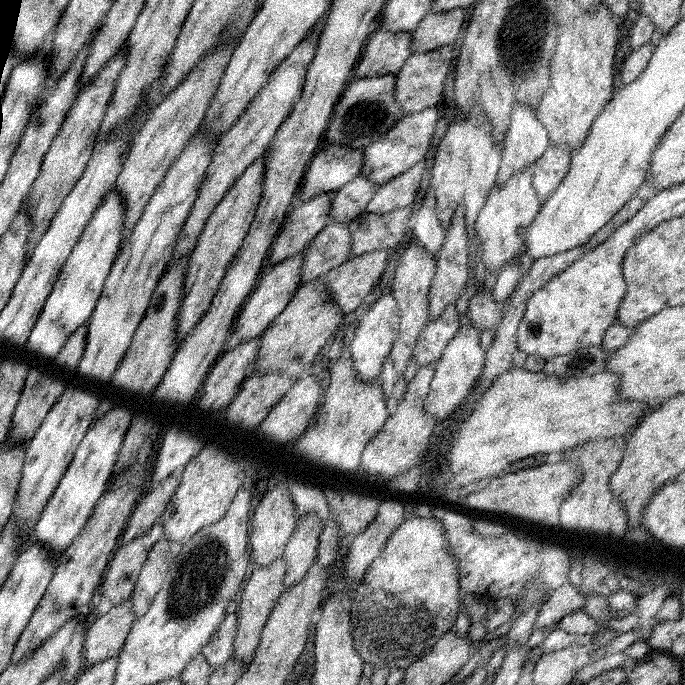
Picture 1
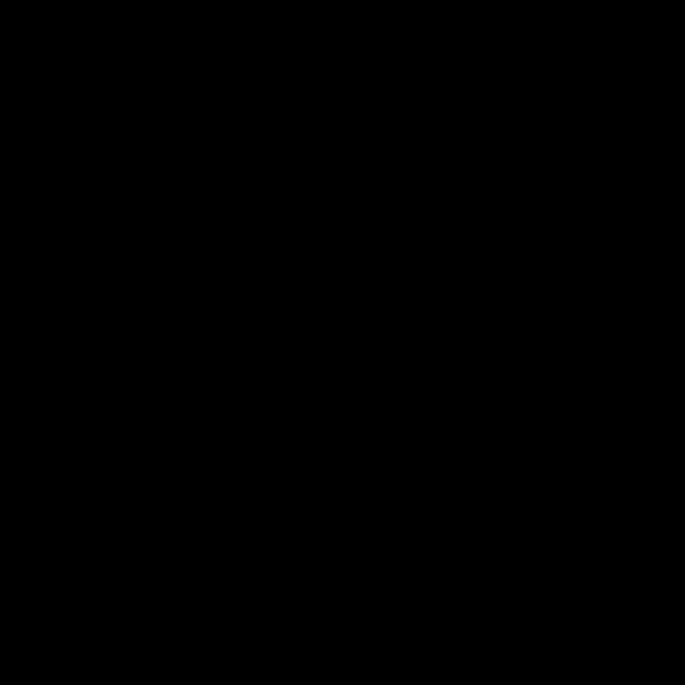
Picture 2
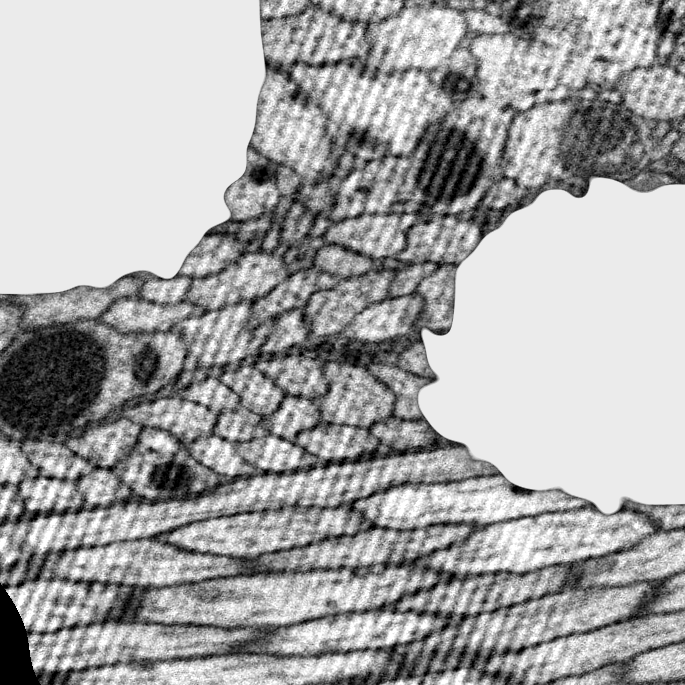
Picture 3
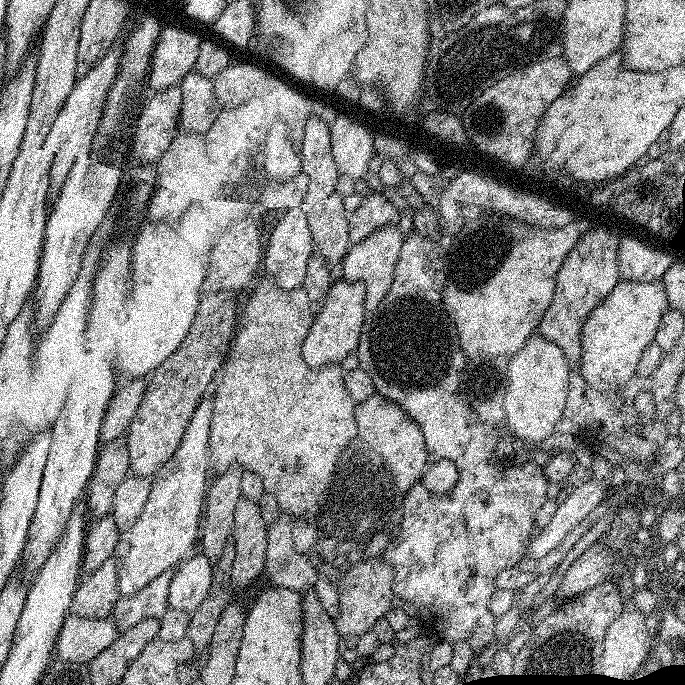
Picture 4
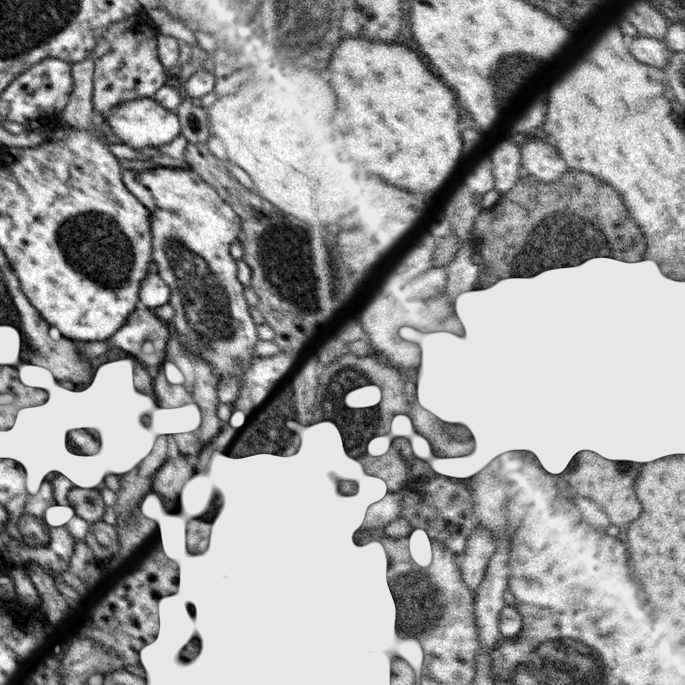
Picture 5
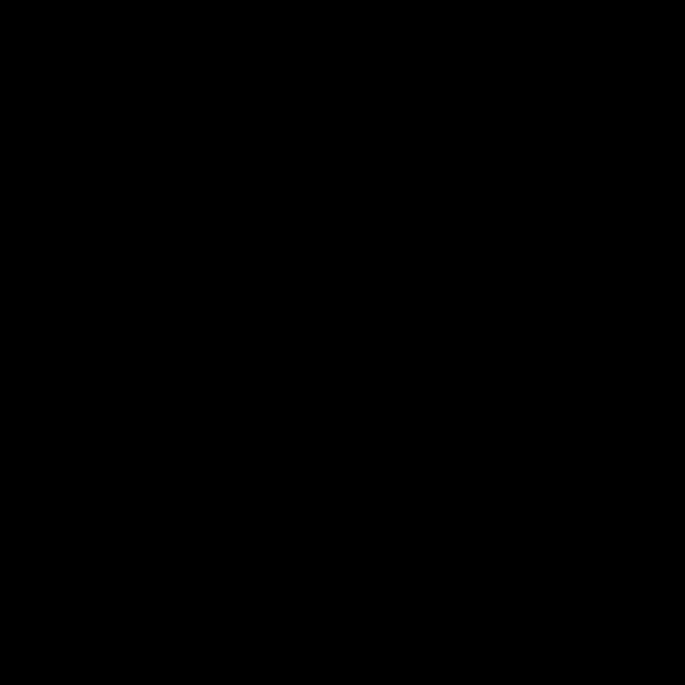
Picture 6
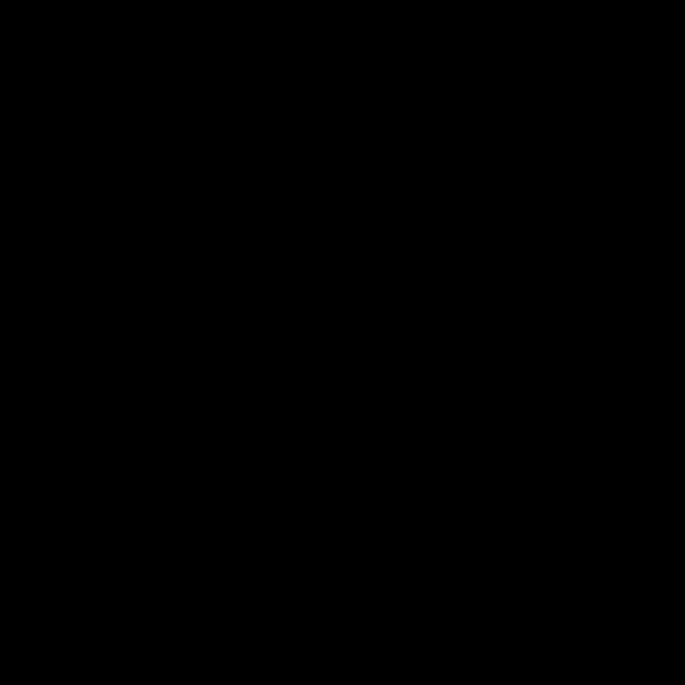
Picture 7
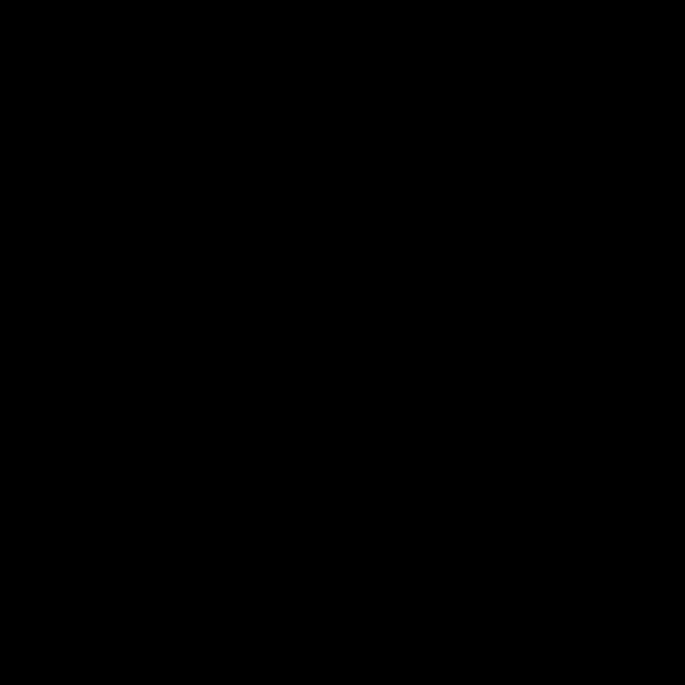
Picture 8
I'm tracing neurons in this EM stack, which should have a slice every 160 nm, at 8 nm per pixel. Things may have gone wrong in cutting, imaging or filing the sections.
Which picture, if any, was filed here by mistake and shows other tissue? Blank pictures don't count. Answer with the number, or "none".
5

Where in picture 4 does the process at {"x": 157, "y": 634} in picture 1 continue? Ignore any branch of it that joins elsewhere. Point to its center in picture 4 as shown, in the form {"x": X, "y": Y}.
{"x": 170, "y": 523}

